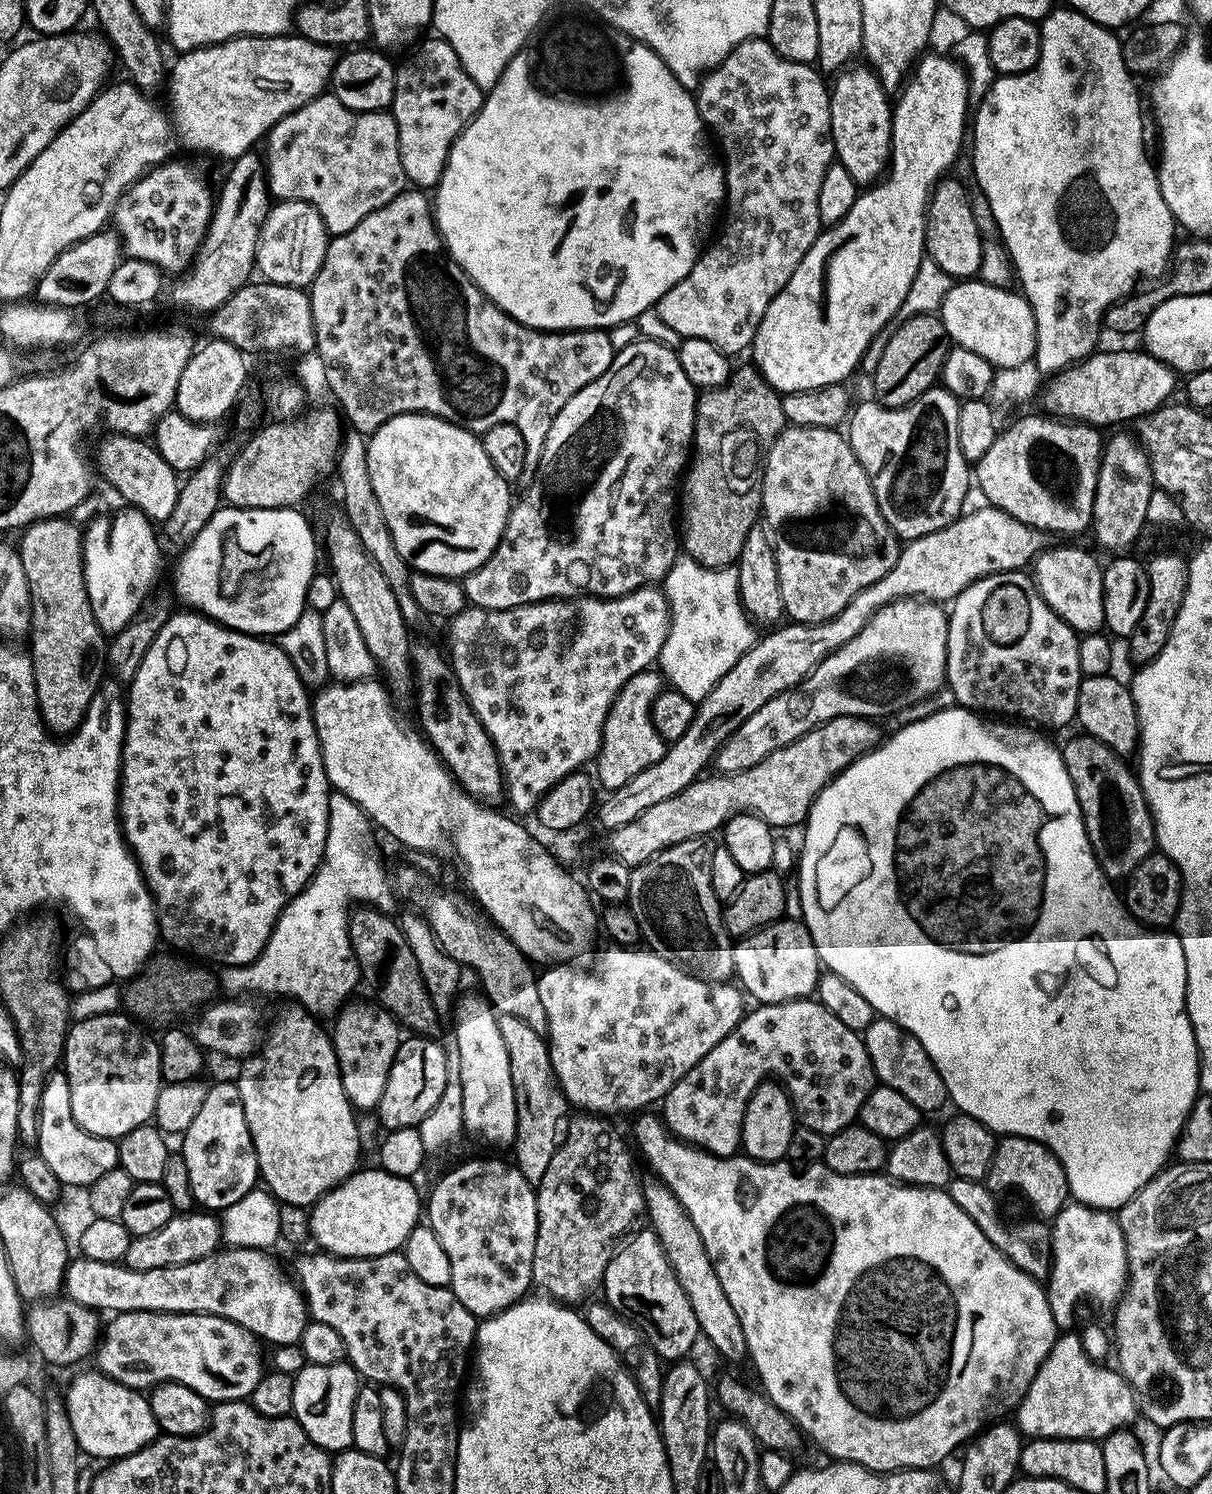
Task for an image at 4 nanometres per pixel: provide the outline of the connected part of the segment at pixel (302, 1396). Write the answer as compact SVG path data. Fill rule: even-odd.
M310 1364L295 1373L292 1381L291 1415L306 1430L319 1448L329 1454L339 1454L352 1448L354 1402L358 1391L358 1373L351 1364Z

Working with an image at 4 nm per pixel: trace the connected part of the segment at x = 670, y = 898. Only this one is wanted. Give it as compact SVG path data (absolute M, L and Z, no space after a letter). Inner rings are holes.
M704 838L678 842L632 869L626 906L634 914L634 918L638 918L643 943L651 951L694 978L711 984L722 984L731 981L736 975L734 940L724 928L722 901L710 886L712 848L708 843Z

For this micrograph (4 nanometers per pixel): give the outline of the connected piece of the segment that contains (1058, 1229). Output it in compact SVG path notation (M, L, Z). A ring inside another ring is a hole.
M1079 1202L1065 1204L1055 1216L1051 1217L1048 1246L1050 1267L1046 1277L1046 1291L1057 1326L1064 1326L1064 1323L1071 1318L1079 1300L1093 1300L1098 1307L1108 1309L1120 1301L1120 1297L1124 1294L1124 1285L1128 1283L1128 1259L1120 1221L1111 1211L1092 1208Z

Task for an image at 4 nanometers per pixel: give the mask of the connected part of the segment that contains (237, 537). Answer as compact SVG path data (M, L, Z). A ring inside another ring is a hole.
M222 506L212 515L210 522L198 530L198 534L188 544L183 552L179 553L176 564L176 596L181 600L181 605L195 610L203 615L209 616L216 623L232 628L236 632L246 632L261 638L276 638L288 628L293 628L300 620L300 615L306 610L307 592L311 585L312 577L318 572L316 567L316 548L318 552L318 536L312 533L306 517L300 513L299 507L294 508L234 508Z

